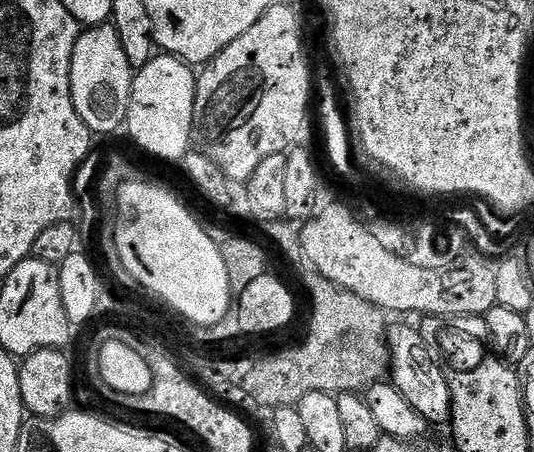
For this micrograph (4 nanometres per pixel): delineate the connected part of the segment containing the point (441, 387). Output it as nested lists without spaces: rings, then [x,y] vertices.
[[[392,325],[387,331],[387,352],[389,378],[397,388],[397,392],[401,392],[401,396],[405,396],[405,400],[409,400],[413,408],[417,408],[417,412],[426,420],[428,427],[446,427],[451,421],[449,384],[431,355],[430,348],[425,344],[422,333],[418,329],[406,330],[403,326]]]

